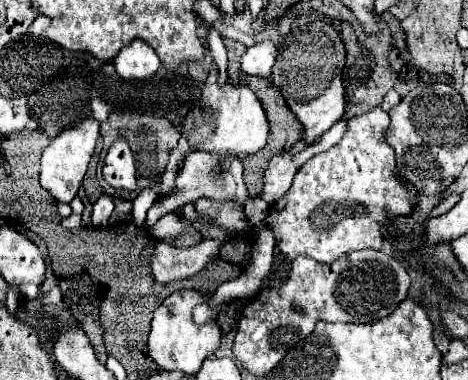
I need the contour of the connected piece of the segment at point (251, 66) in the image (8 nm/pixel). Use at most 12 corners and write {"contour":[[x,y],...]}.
{"contour":[[254,43],[242,55],[246,75],[270,77],[278,49]]}

